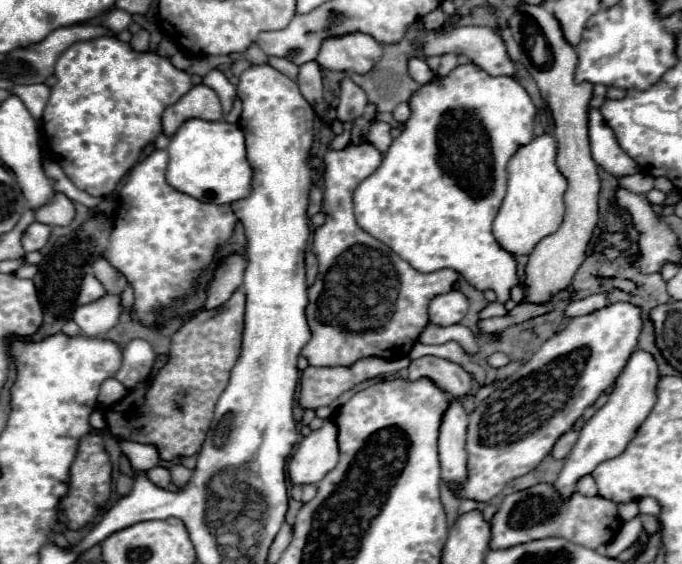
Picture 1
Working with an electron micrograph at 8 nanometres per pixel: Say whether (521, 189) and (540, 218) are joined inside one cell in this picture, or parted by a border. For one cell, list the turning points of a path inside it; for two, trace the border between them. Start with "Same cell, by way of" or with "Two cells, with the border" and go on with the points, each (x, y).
Same cell, by way of (528, 204)

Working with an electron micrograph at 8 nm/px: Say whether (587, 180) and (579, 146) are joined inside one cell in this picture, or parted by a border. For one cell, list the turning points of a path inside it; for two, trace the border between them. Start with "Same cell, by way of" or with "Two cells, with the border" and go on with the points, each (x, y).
Same cell, by way of (584, 162)

